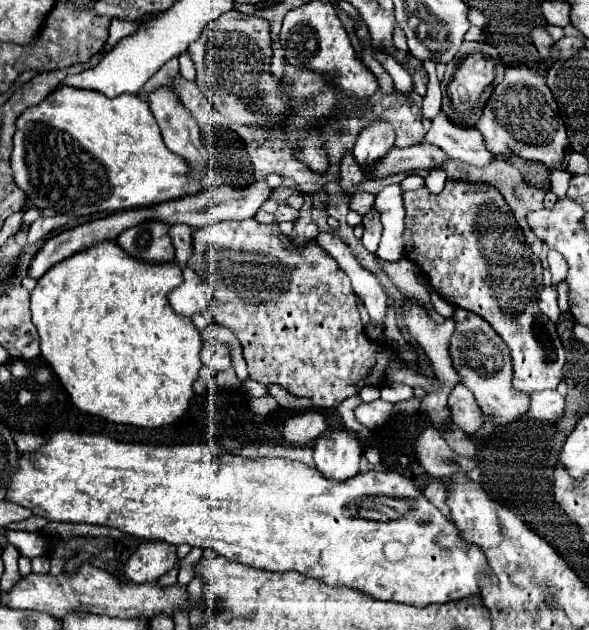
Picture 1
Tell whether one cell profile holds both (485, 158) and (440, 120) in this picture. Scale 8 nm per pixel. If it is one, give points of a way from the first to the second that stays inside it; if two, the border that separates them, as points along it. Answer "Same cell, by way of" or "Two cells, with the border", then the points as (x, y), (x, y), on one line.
Same cell, by way of (469, 155), (441, 139)

